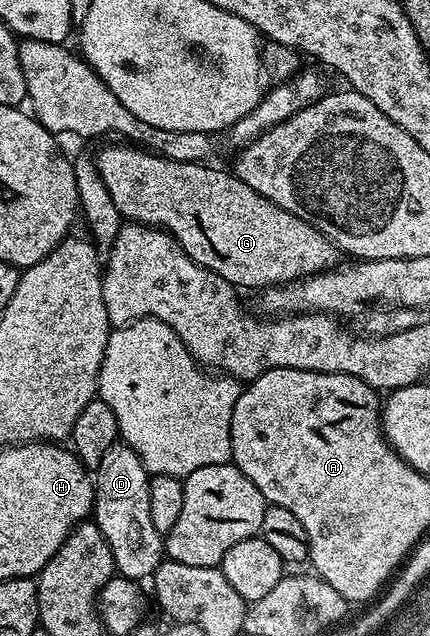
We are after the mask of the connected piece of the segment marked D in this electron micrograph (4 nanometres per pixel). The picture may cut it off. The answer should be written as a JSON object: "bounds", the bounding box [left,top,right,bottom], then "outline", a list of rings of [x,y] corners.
{"bounds":[92,443,165,582],"outline":[[[124,443],[112,445],[95,469],[92,516],[99,531],[103,531],[103,539],[107,539],[107,547],[111,547],[114,570],[135,582],[140,582],[141,577],[152,578],[165,557],[163,534],[155,531],[155,523],[151,523],[150,476],[139,455]]]}

